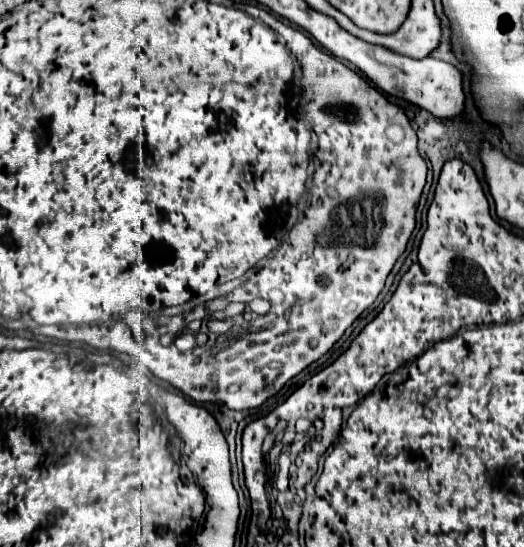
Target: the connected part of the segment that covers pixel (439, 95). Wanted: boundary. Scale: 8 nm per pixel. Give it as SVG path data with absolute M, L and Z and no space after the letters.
M326 30L314 32L314 38L334 56L352 62L360 72L364 72L380 90L410 104L416 104L436 118L456 118L464 114L464 92L462 74L456 66L442 60L400 60L398 54L382 47L368 46L368 42L358 40L346 30Z

